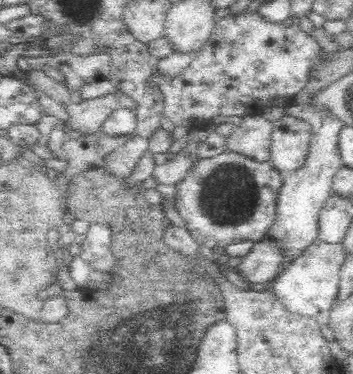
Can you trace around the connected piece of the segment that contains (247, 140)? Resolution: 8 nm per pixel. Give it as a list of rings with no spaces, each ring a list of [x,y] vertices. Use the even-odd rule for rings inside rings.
[[[262,114],[243,117],[243,122],[223,138],[223,152],[264,163],[269,160],[271,125]]]

